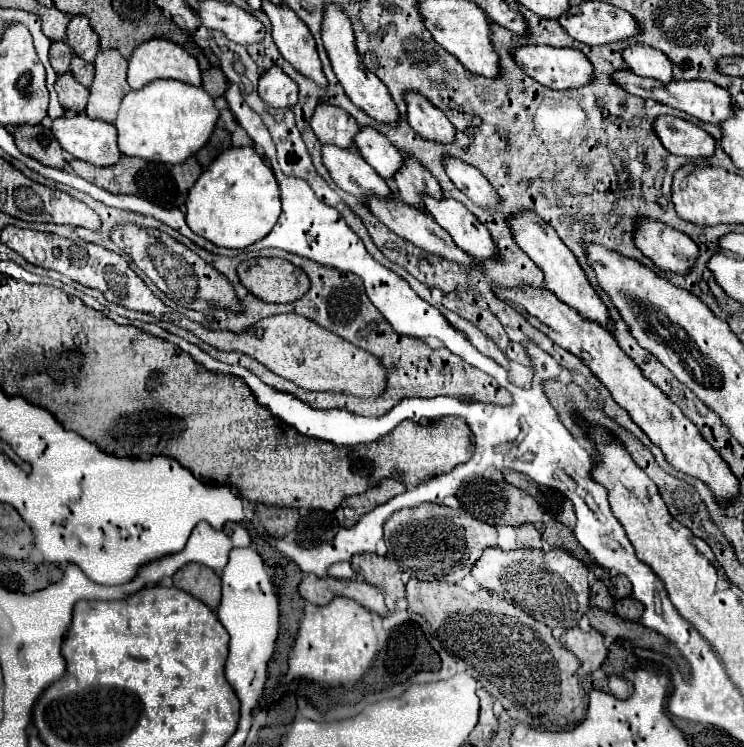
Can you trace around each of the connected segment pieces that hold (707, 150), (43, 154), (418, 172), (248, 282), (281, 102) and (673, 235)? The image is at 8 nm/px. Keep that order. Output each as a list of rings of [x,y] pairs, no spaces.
[[[664,116],[656,118],[654,130],[662,140],[664,148],[674,156],[686,156],[692,160],[714,156],[716,140],[692,122],[674,116]]]
[[[22,124],[22,126],[14,128],[12,136],[14,136],[14,142],[22,154],[26,154],[38,162],[44,162],[48,166],[62,168],[64,150],[60,148],[54,134],[46,126],[42,126],[42,124],[24,126]]]
[[[406,158],[404,170],[396,174],[396,184],[400,200],[418,210],[424,210],[424,196],[432,196],[436,200],[444,198],[436,178],[432,178],[432,174],[428,174],[428,170],[418,162],[412,162],[412,158]]]
[[[254,258],[242,262],[238,278],[264,302],[294,302],[308,292],[308,276],[282,258]]]
[[[278,66],[260,76],[258,94],[272,108],[294,108],[298,102],[298,86]]]
[[[638,220],[634,242],[638,250],[648,256],[662,272],[674,272],[686,276],[692,272],[700,248],[694,240],[662,222]]]

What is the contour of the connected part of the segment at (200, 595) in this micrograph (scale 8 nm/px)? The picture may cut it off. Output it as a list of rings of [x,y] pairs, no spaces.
[[[186,564],[176,572],[174,586],[186,590],[200,602],[204,602],[210,610],[216,610],[220,604],[220,576],[200,564]]]

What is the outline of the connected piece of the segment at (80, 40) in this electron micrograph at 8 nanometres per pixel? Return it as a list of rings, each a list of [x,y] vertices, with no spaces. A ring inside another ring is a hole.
[[[82,14],[72,16],[68,30],[66,30],[66,42],[76,52],[76,56],[84,58],[86,62],[94,62],[98,54],[98,34],[92,30],[90,20]]]

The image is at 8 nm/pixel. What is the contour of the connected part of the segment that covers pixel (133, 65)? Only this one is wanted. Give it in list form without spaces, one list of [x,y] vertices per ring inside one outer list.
[[[152,38],[132,52],[128,62],[128,84],[130,88],[142,88],[158,78],[174,78],[200,86],[200,68],[178,44],[164,38]]]

